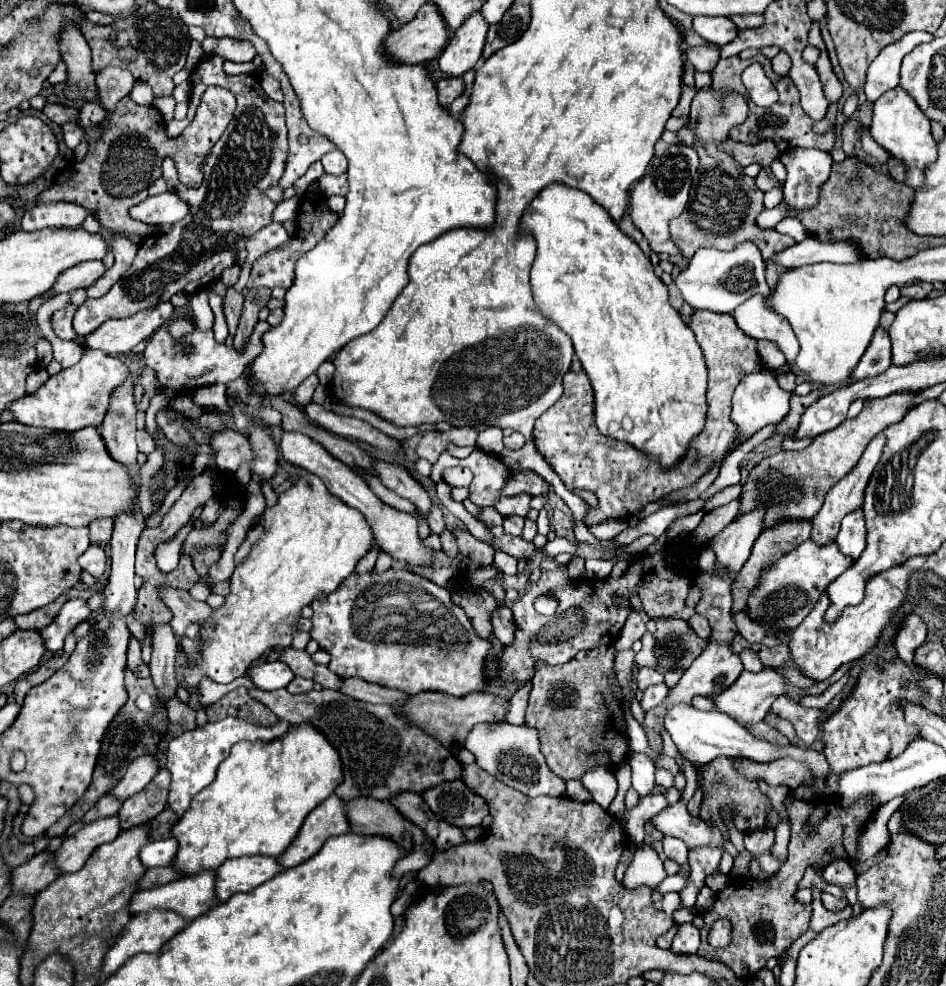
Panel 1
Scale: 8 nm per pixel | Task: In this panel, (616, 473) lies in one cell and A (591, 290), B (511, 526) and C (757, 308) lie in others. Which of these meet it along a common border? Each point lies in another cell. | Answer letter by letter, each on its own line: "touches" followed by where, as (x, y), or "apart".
A: touches (633, 444)
B: apart
C: touches (741, 329)

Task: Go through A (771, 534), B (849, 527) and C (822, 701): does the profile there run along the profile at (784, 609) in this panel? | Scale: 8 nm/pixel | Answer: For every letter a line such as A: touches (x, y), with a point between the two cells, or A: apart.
A: touches (770, 566)
B: touches (843, 552)
C: apart

